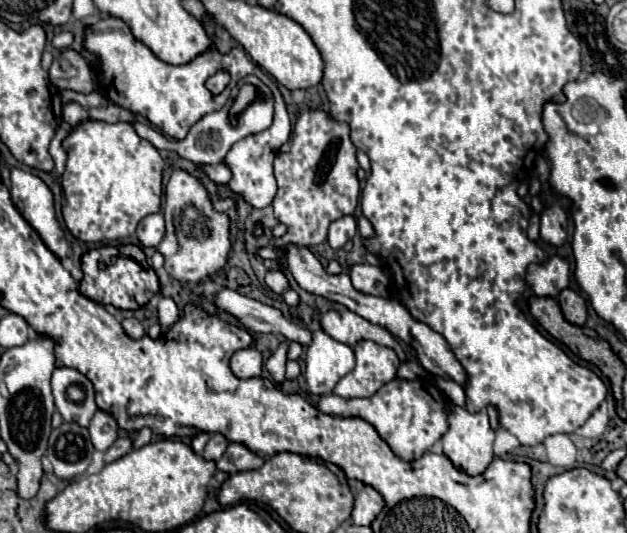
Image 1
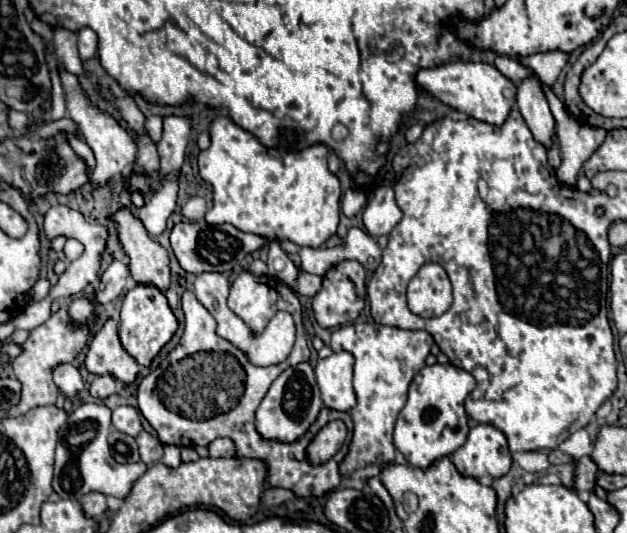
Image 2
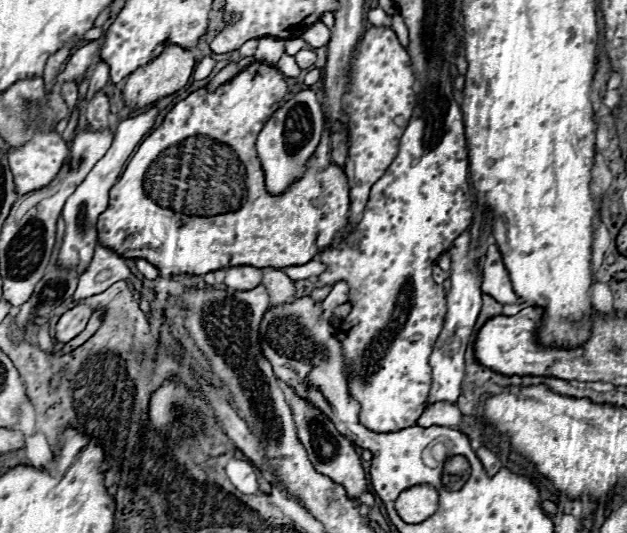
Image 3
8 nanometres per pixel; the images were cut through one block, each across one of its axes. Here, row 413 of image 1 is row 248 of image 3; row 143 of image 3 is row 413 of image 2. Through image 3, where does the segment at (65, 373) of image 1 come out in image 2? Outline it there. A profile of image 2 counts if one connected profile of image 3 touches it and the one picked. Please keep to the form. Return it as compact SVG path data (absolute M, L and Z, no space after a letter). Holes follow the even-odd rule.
M118 406L112 412L112 424L116 430L128 434L128 436L138 436L144 428L140 422L140 412L134 406Z

